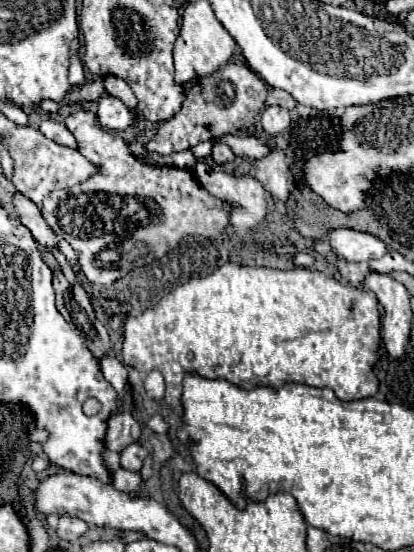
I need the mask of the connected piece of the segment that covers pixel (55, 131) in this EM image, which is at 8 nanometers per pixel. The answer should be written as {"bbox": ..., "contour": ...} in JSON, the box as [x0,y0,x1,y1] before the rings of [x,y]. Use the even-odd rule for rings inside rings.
{"bbox":[40,120,76,148],"contour":[[[42,120],[40,132],[42,132],[46,138],[50,138],[50,140],[54,140],[54,142],[58,142],[58,144],[76,148],[76,140],[74,140],[72,132],[70,132],[62,122],[56,122],[56,120]]]}

